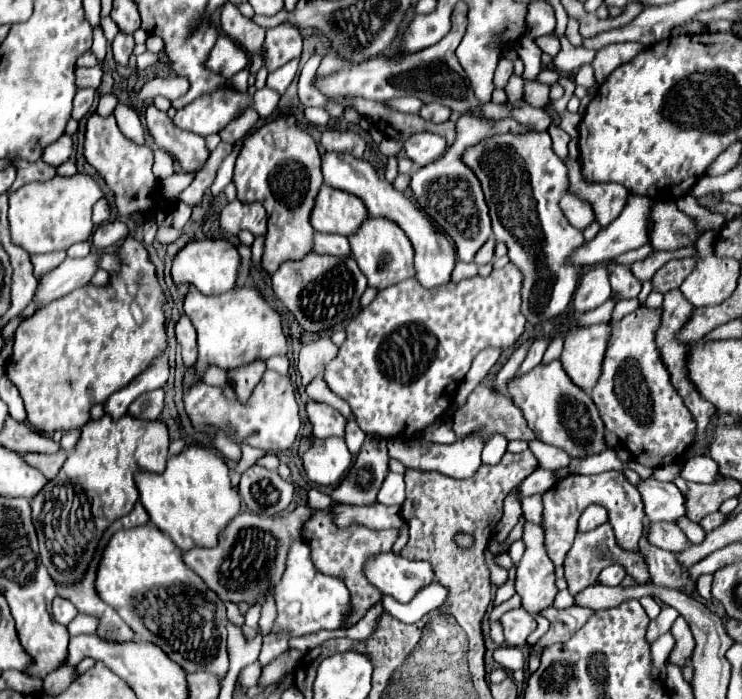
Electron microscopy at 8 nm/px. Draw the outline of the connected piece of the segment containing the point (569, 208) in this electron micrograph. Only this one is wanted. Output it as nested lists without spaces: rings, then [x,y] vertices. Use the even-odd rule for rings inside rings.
[[[568,193],[561,198],[559,207],[565,214],[565,218],[569,220],[569,224],[577,230],[585,230],[587,226],[596,220],[590,204]]]

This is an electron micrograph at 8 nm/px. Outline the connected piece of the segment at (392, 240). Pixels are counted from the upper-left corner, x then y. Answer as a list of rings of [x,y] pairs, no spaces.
[[[369,216],[355,234],[347,236],[349,240],[349,246],[351,246],[351,254],[353,258],[357,260],[361,272],[367,276],[369,280],[369,286],[377,288],[377,290],[383,290],[403,278],[411,278],[415,276],[415,270],[413,270],[413,246],[409,242],[409,238],[405,236],[405,232],[395,224],[391,222],[389,218],[373,218]]]

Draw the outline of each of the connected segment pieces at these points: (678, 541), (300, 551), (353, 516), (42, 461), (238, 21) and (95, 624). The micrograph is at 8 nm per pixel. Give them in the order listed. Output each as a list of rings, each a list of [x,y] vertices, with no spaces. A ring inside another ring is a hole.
[[[647,522],[647,540],[663,550],[669,552],[683,552],[689,546],[687,536],[681,532],[681,528],[673,522]]]
[[[293,540],[287,554],[285,572],[275,586],[275,604],[277,604],[277,618],[273,622],[273,628],[267,636],[281,636],[283,632],[289,632],[291,638],[307,636],[319,630],[337,630],[343,626],[343,620],[349,612],[349,590],[343,584],[343,580],[321,574],[313,568],[309,550],[303,542]]]
[[[341,504],[331,508],[335,512],[335,518],[339,526],[349,526],[351,522],[355,524],[365,524],[375,530],[383,528],[401,528],[403,518],[399,514],[399,506],[385,506],[385,504],[373,504],[373,506],[349,506]]]
[[[61,450],[61,452],[55,452],[55,454],[21,454],[21,456],[29,466],[41,470],[43,476],[47,480],[51,480],[61,470],[61,466],[67,458],[67,450]]]
[[[225,2],[221,8],[221,30],[233,42],[237,42],[245,52],[251,54],[252,65],[249,71],[250,74],[256,74],[264,65],[259,52],[261,44],[265,40],[265,28],[257,26],[253,20],[245,18],[245,16],[241,16],[239,10],[231,2]]]
[[[77,614],[67,626],[70,637],[79,634],[94,635],[97,628],[99,628],[99,618],[97,616],[87,616],[87,614]]]

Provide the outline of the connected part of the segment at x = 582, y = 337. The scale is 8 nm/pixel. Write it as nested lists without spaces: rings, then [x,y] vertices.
[[[609,324],[569,328],[565,334],[565,346],[559,360],[567,376],[585,392],[591,392],[599,378],[609,334]]]

